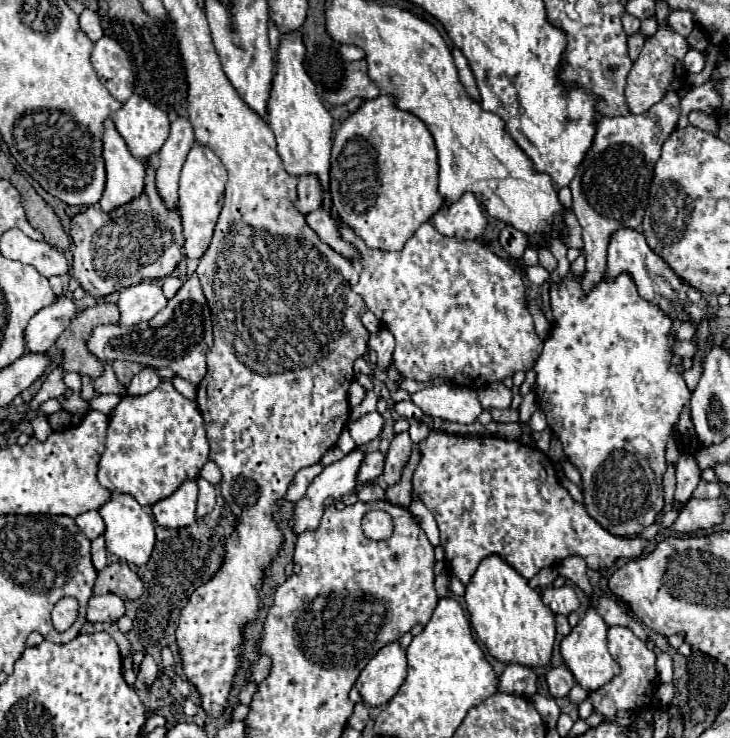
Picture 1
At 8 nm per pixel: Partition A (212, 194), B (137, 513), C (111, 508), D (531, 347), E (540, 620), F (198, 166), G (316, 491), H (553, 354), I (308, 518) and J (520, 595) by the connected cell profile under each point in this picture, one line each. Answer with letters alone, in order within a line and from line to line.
A F
B C
D
E J
G I
H

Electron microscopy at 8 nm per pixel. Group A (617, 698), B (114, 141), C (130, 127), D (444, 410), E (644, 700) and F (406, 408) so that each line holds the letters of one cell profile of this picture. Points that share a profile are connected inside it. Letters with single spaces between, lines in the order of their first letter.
A E
B
C
D
F

